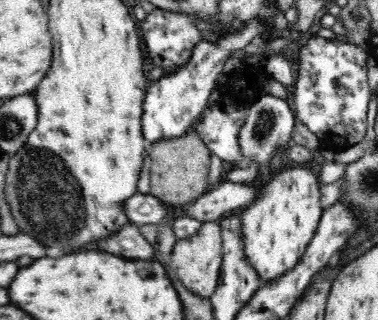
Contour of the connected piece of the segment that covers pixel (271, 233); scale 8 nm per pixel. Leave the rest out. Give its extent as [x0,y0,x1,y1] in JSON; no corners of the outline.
[242,165,324,283]

